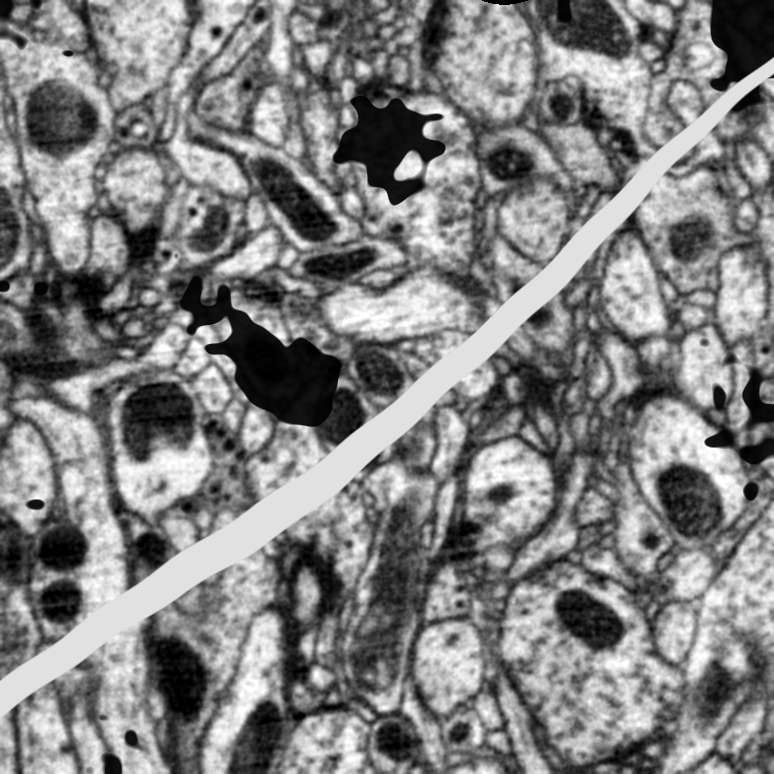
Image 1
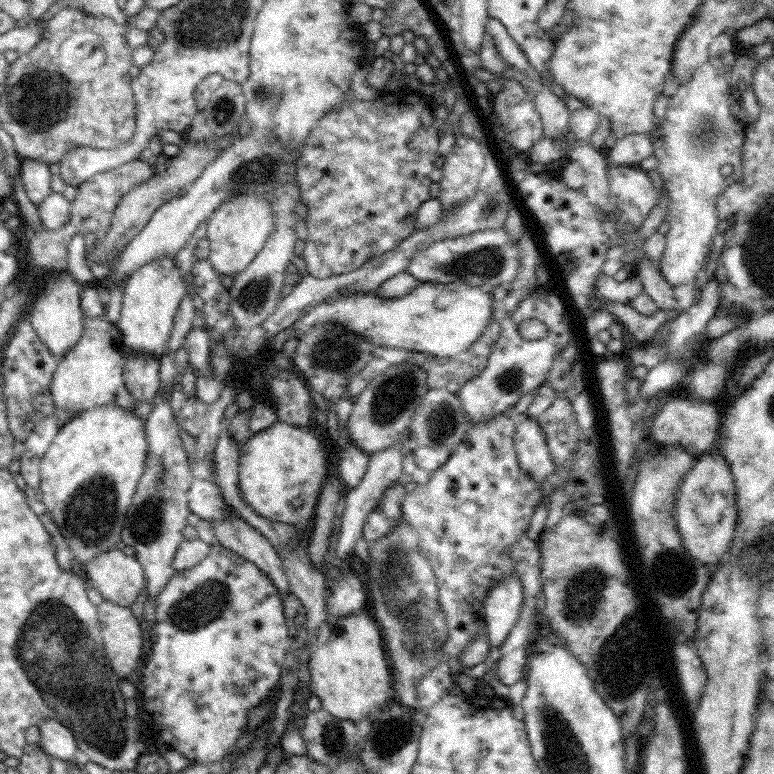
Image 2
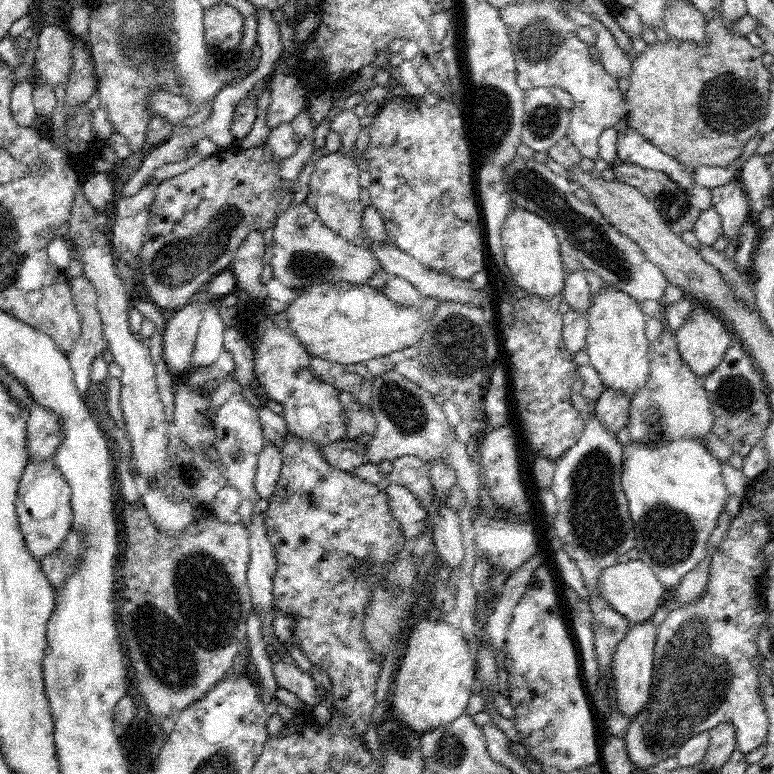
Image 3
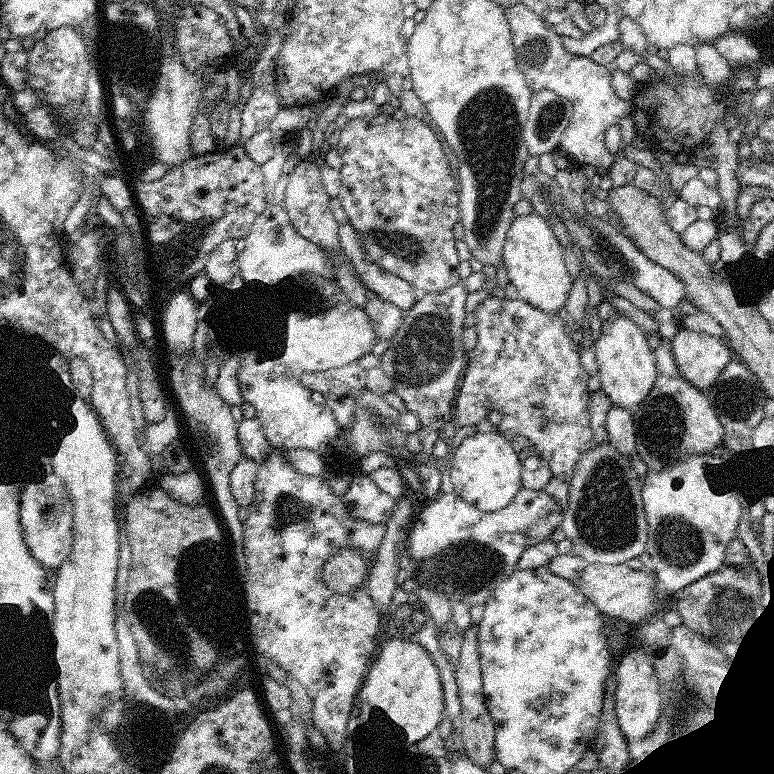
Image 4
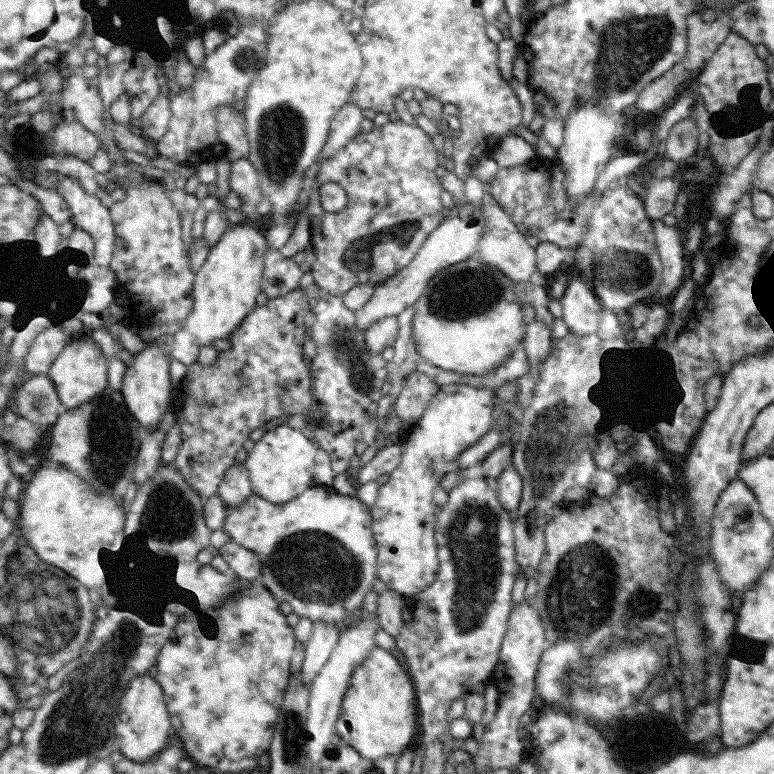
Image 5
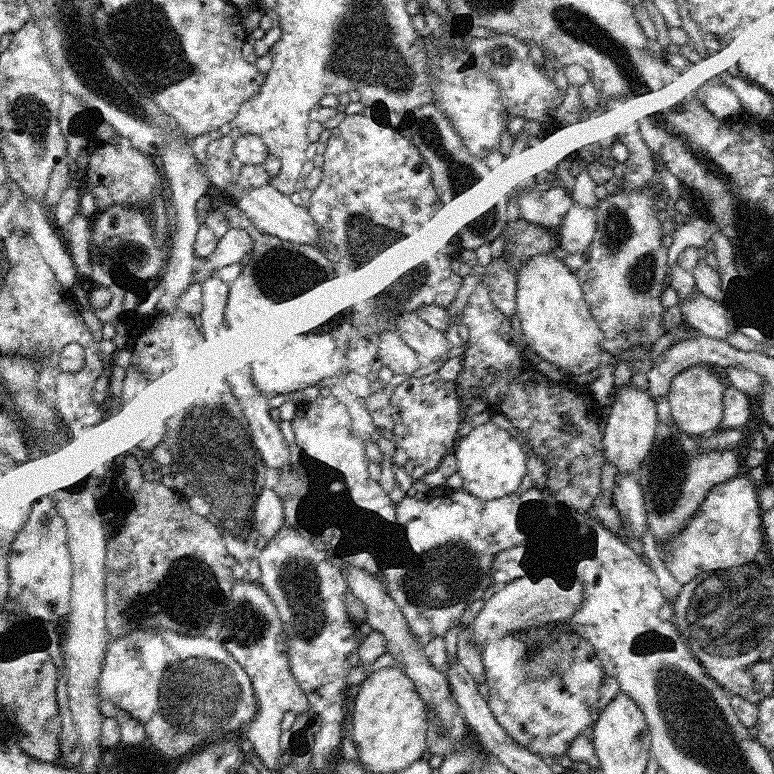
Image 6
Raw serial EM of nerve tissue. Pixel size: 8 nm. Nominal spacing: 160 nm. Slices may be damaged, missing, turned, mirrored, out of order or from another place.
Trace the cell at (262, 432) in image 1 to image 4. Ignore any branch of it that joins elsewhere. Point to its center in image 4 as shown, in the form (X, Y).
(243, 481)

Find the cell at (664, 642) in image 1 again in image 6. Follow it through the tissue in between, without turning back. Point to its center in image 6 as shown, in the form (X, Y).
(622, 740)

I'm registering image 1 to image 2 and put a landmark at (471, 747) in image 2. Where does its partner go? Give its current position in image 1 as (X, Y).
(325, 763)

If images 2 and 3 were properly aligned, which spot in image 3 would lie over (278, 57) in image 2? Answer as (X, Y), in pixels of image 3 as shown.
(486, 66)

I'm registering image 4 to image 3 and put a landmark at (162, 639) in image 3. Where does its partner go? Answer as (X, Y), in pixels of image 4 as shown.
(175, 636)

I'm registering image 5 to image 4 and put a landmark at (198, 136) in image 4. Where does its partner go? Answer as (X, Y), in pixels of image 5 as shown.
(564, 134)

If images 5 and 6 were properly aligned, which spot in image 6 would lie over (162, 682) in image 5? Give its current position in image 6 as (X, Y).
(612, 684)

